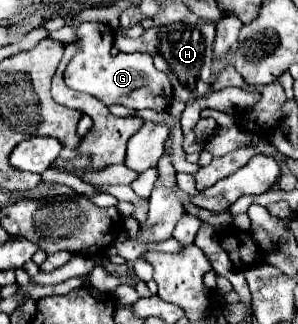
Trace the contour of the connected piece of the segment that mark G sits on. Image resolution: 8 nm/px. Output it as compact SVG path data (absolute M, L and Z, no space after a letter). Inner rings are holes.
M81 23L77 29L77 53L65 69L65 83L69 89L89 93L105 105L121 103L135 111L155 109L165 111L171 103L173 89L169 77L155 69L153 57L149 53L119 53L111 55L113 29L105 23Z

